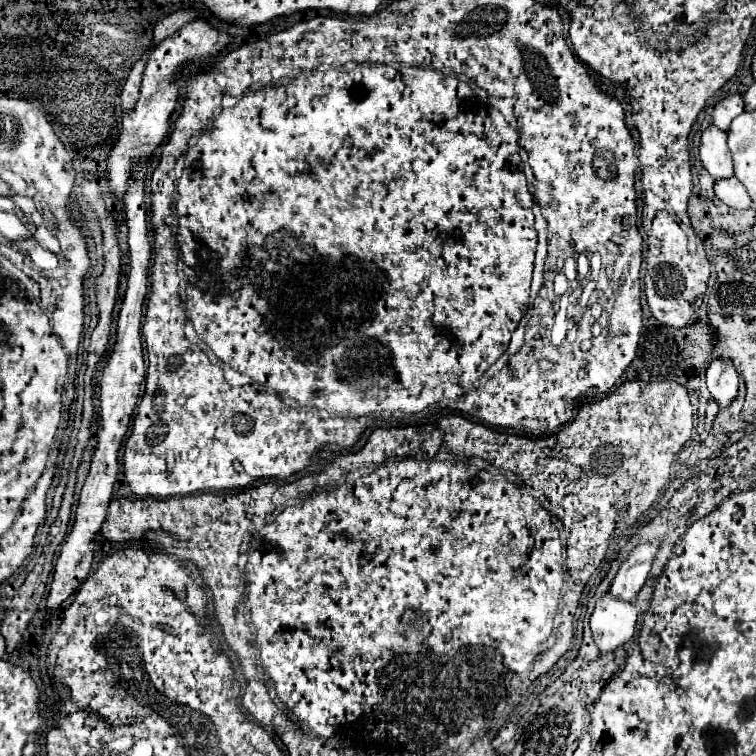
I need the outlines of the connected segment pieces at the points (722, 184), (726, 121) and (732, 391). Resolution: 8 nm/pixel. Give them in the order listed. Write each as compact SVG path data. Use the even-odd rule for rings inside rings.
M731 176L727 180L717 180L715 186L713 186L713 190L715 190L715 196L721 202L725 202L727 206L731 206L731 208L747 210L753 204L751 198L749 198L749 194L747 194L747 190L743 188L743 184L735 176Z
M731 94L727 98L723 98L721 102L715 104L713 108L713 124L721 130L727 132L727 128L731 126L733 118L739 116L743 112L743 96L741 94Z
M715 358L707 368L707 388L719 408L731 406L737 396L737 370L725 358Z

